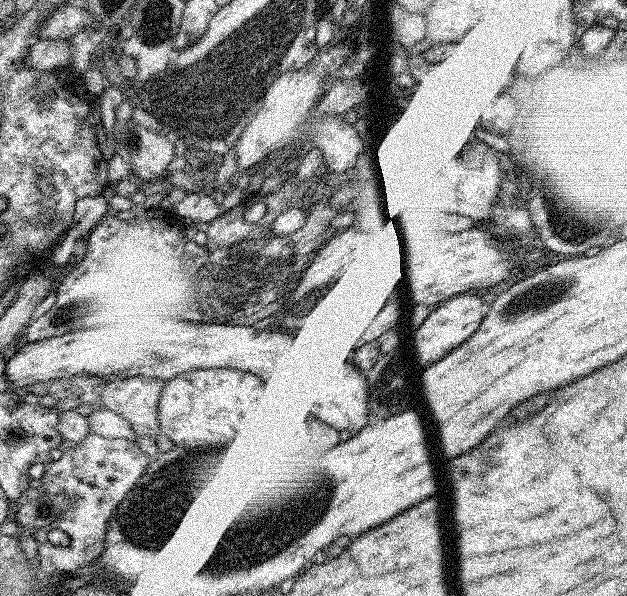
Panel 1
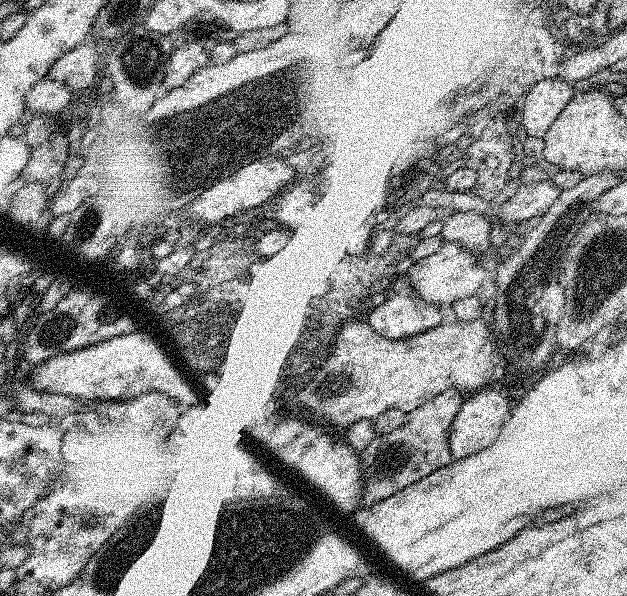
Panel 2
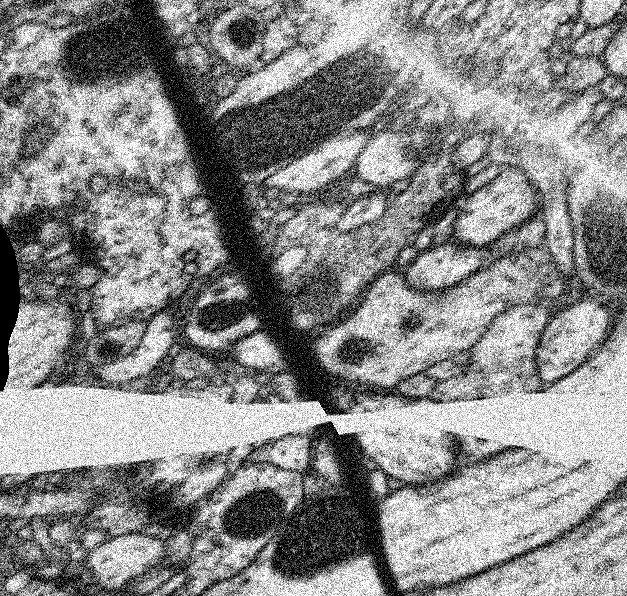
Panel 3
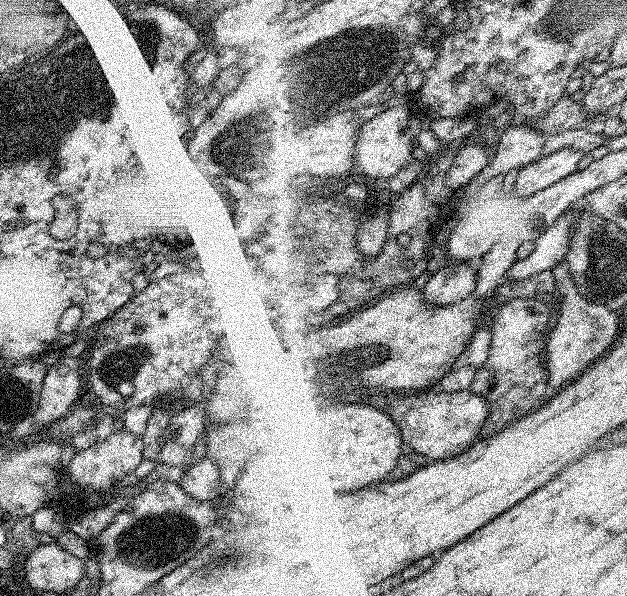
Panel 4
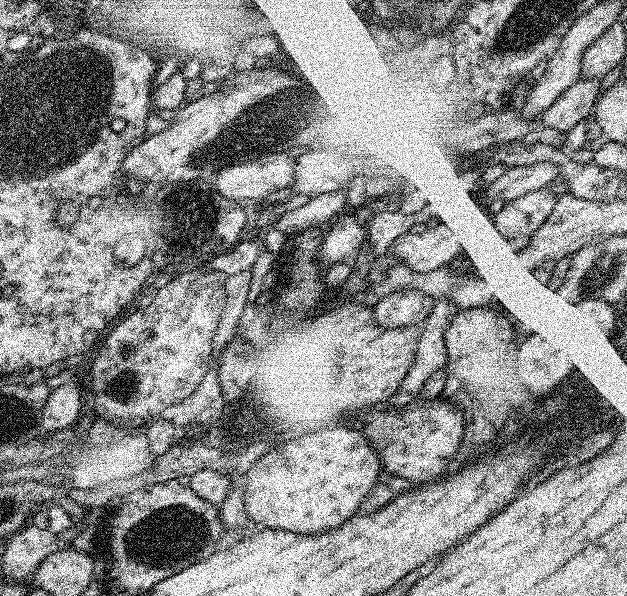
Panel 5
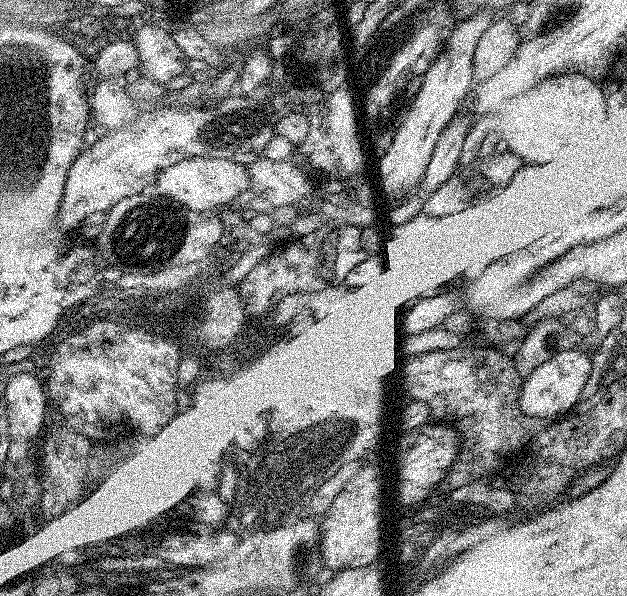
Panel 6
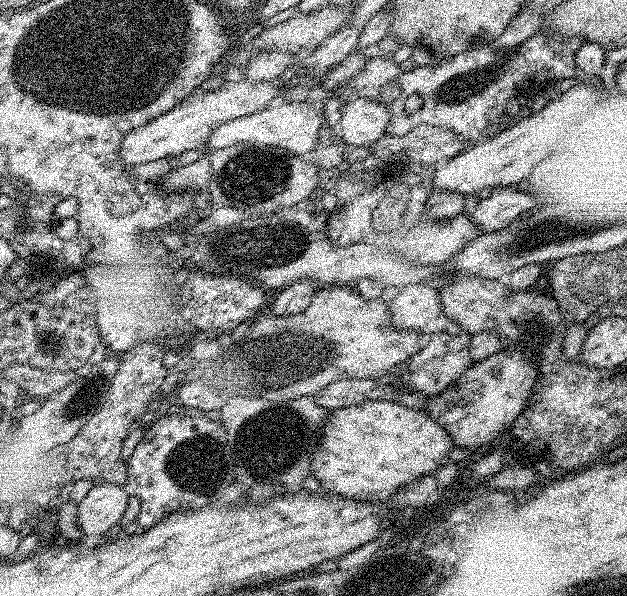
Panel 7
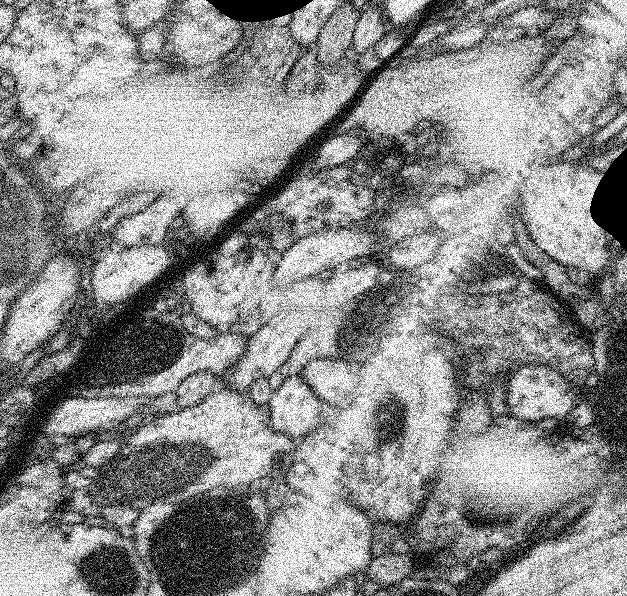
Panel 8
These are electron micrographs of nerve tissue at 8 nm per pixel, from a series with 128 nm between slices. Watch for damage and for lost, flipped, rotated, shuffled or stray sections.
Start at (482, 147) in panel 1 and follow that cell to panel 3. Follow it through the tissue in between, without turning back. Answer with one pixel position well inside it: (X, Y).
(505, 205)

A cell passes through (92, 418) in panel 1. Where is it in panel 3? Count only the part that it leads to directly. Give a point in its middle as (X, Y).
(289, 452)

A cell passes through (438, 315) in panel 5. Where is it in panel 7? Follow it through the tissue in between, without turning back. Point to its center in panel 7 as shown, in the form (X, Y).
(446, 359)

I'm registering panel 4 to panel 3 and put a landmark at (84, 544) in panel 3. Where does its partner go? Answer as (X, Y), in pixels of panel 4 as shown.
(18, 543)

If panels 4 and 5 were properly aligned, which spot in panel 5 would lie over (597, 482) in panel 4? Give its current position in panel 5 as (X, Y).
(576, 494)

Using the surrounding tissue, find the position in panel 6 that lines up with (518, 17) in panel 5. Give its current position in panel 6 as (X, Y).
(398, 19)

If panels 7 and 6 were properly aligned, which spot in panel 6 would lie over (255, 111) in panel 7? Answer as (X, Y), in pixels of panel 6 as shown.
(135, 174)

